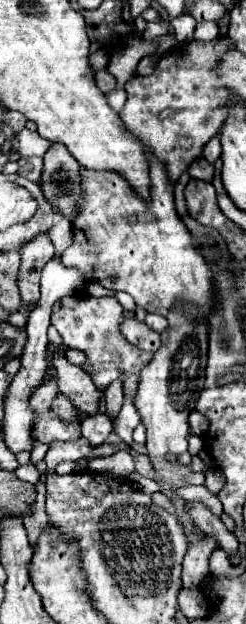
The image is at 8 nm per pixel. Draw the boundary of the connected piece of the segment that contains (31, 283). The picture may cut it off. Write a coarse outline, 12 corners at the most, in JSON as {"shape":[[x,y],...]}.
{"shape":[[50,236],[20,248],[18,288],[24,304],[40,298],[40,272],[54,254]]}

